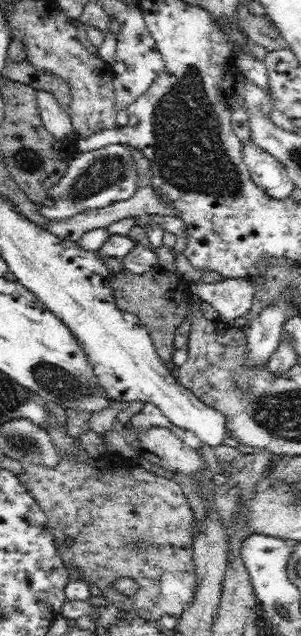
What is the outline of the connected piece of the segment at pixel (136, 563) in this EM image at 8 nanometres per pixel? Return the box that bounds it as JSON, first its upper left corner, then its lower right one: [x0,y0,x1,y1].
[18,446,197,620]

